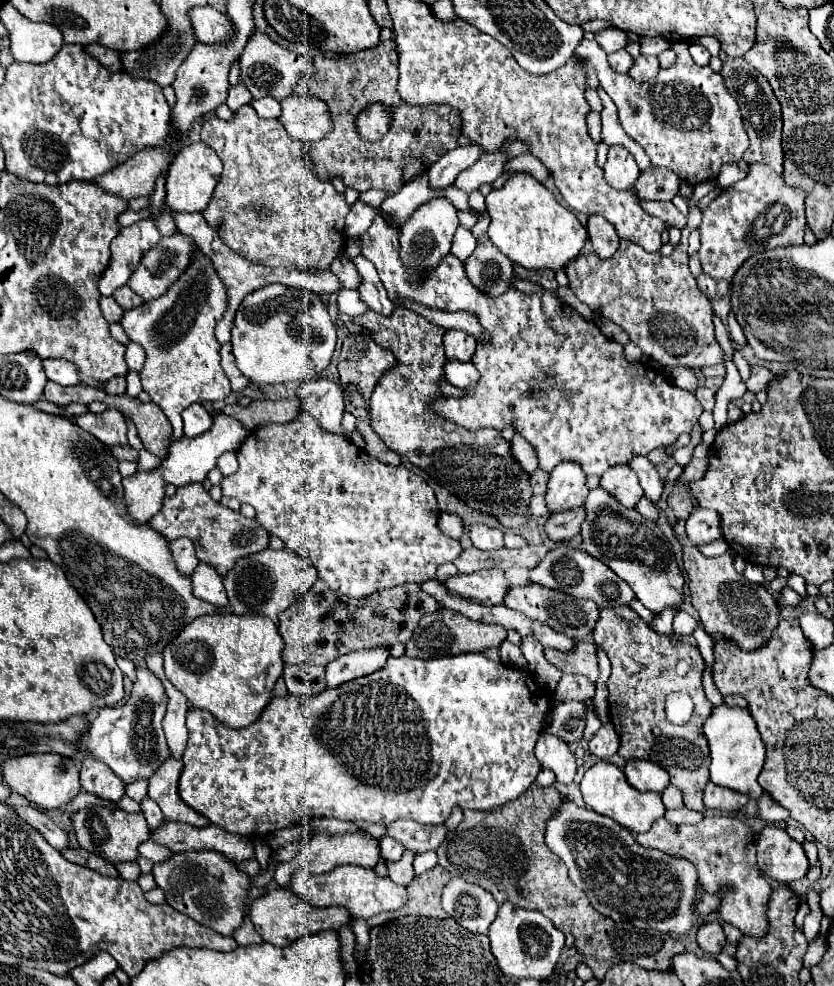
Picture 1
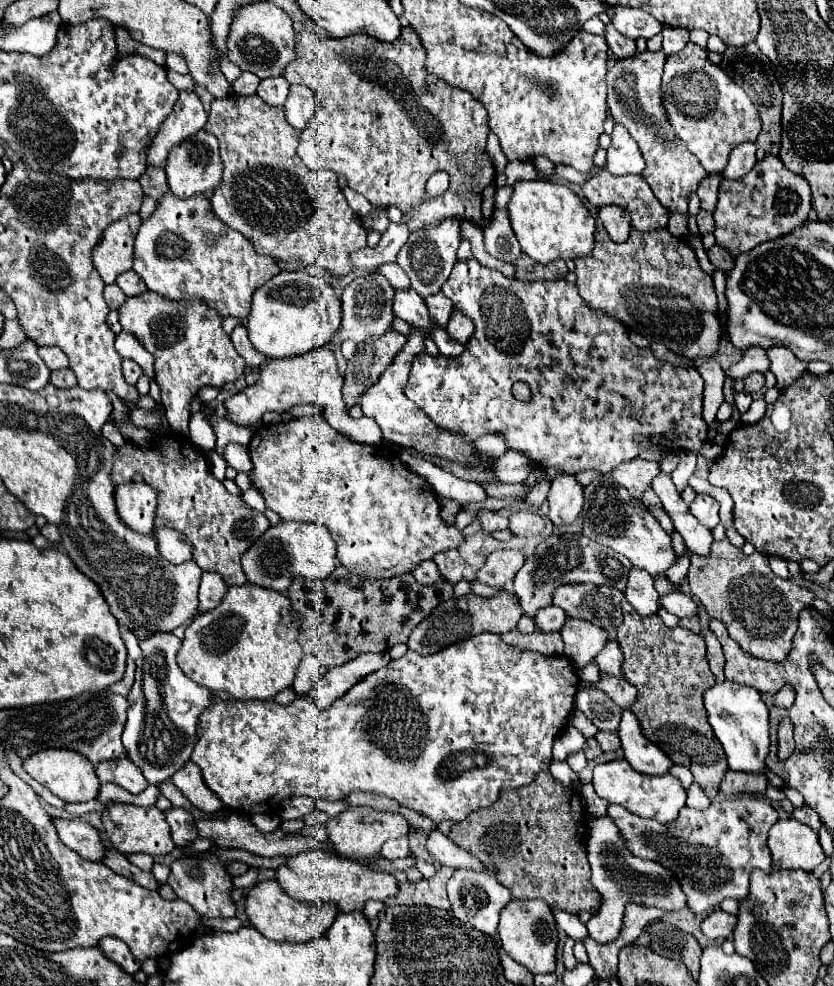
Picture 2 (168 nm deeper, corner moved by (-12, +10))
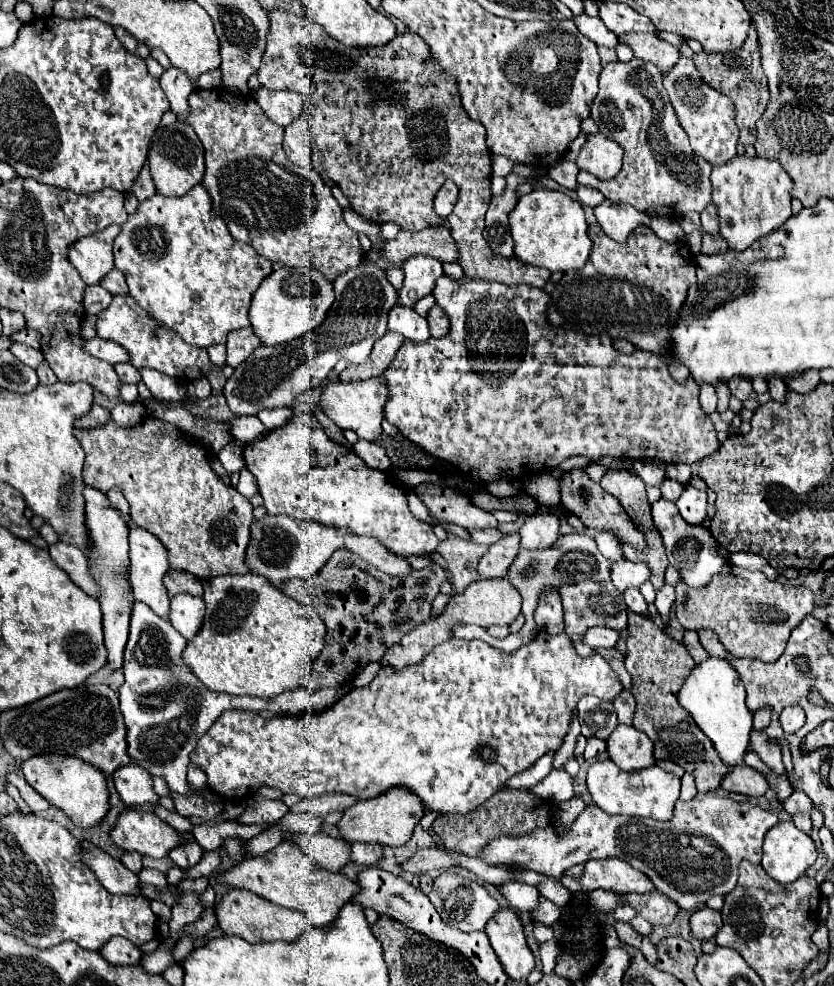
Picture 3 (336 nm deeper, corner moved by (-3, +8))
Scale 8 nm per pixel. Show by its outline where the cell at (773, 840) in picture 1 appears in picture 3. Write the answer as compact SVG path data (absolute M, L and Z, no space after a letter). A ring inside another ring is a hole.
M779 822L765 834L761 864L773 880L789 884L803 876L815 860L815 842L793 822Z

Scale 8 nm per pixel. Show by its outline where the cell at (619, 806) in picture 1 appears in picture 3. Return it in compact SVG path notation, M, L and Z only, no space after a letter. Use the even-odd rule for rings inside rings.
M603 760L595 762L587 772L587 788L593 796L593 802L609 814L627 814L627 816L647 816L655 820L671 820L675 802L679 800L681 780L675 774L665 772L659 766L649 766L637 772L623 772L615 762Z

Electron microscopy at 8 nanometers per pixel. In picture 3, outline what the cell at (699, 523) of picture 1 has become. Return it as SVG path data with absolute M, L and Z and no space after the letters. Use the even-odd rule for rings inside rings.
M685 486L685 492L675 504L689 524L701 524L707 516L707 494L693 486Z

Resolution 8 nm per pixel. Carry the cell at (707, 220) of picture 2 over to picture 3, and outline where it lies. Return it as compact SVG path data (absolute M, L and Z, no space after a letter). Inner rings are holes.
M709 204L701 212L701 228L703 228L703 232L711 232L711 234L719 232L719 216L717 216L715 204Z

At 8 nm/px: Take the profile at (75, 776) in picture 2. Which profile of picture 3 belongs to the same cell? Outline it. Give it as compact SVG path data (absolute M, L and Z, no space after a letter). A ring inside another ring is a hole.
M41 754L25 760L21 764L25 780L55 808L63 810L73 824L81 828L97 826L105 814L109 812L109 790L105 774L99 772L95 766L79 760L75 756L61 756L61 754Z

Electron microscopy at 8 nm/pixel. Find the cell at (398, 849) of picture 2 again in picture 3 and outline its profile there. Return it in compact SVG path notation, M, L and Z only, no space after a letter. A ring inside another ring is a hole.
M355 842L351 844L351 860L355 864L363 864L363 866L373 866L381 860L381 854L383 854L383 848L379 844L361 844L361 842Z

